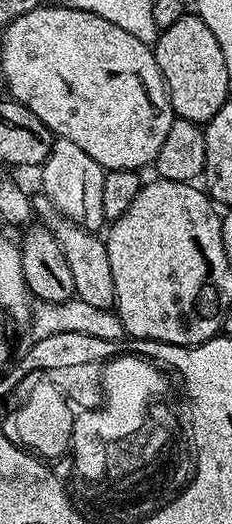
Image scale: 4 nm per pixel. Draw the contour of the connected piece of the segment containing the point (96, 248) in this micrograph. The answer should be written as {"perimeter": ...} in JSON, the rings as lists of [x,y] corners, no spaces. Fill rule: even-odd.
{"perimeter":[[[35,194],[32,202],[35,216],[54,234],[60,249],[66,255],[68,269],[72,269],[72,285],[77,299],[92,305],[95,309],[113,308],[116,301],[116,285],[112,285],[112,264],[108,262],[105,238],[101,234],[86,231],[72,220],[59,215],[56,205],[52,205],[47,195]]]}

